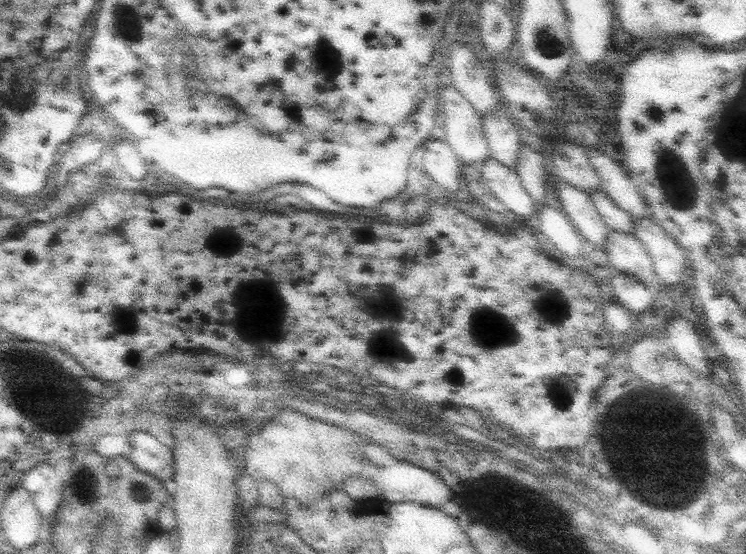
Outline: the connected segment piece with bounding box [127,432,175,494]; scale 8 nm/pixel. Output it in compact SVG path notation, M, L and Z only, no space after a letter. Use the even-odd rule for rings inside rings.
M133 432L129 436L127 454L129 454L131 464L135 464L141 472L147 472L147 474L159 478L165 484L169 494L175 492L173 448L169 448L169 446L161 444L159 440L155 440L153 434Z

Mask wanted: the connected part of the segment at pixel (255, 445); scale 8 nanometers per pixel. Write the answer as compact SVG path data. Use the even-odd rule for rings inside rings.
M293 404L267 420L259 432L247 436L243 452L243 474L249 474L257 486L261 482L273 482L281 496L291 496L299 504L315 504L333 490L339 490L345 480L355 478L367 466L363 446L369 444L365 436L357 436L347 428L331 426L321 420L311 420L301 414Z

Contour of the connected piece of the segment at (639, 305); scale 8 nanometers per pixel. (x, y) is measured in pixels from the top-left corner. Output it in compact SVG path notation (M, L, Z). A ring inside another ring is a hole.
M615 274L611 278L611 290L615 300L625 308L629 308L629 312L633 310L635 314L647 312L655 302L653 290L647 288L643 280L631 274Z

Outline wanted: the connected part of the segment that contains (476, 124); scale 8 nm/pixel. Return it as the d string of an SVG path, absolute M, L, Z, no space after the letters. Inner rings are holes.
M447 86L441 92L441 106L443 106L443 128L445 128L445 142L451 146L455 156L463 164L483 164L491 158L487 146L487 134L483 132L479 114L465 96L461 96L455 86Z

